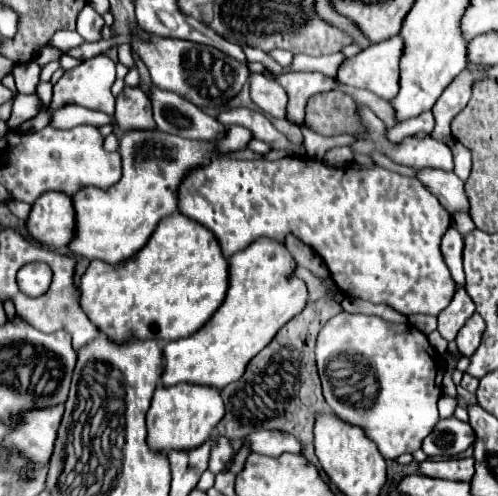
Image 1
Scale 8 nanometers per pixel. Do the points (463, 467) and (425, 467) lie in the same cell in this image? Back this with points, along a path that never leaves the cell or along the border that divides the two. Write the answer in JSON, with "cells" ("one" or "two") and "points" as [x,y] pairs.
{"cells":"one","points":[[460,474]]}

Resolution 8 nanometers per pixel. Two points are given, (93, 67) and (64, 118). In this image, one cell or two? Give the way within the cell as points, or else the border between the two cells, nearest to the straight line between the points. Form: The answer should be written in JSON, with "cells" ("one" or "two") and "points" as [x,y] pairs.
{"cells":"two","points":[[51,113],[56,112],[62,106],[77,104],[90,110],[113,114]]}

